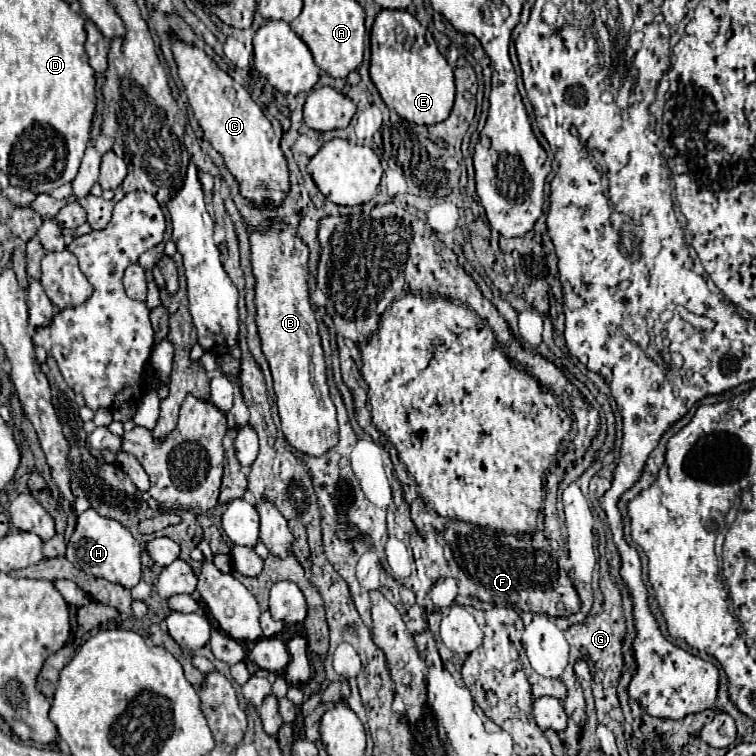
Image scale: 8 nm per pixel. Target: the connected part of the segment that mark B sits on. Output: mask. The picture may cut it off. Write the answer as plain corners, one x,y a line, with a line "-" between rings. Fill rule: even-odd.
272,220
268,230
250,230
250,260
256,292
256,326
262,352
274,378
274,394
282,420
282,432
290,446
308,456
320,456
338,444
336,408
328,394
326,364
318,322
310,304
310,250
284,220

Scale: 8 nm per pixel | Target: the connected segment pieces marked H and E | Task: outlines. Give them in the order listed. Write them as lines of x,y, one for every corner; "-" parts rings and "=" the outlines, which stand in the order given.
88,508
86,512
78,514
76,530
74,530
74,534
66,546
66,558
76,568
84,570
86,574
122,584
124,588
134,588
142,578
140,554
142,554
142,546
130,534
130,530
112,518
100,516
94,508
=
382,10
370,32
370,78
384,104
412,124
438,124
454,104
454,74
436,46
426,42
426,30
410,12

